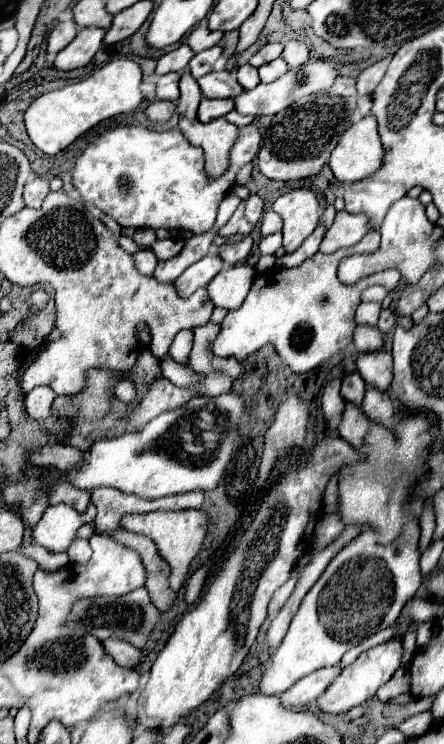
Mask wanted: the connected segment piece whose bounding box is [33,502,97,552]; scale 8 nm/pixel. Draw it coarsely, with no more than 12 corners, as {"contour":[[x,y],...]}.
{"contour":[[65,504],[49,506],[33,528],[33,542],[65,552],[77,528],[95,520]]}

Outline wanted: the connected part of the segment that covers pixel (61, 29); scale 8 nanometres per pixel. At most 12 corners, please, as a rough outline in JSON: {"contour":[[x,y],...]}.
{"contour":[[75,20],[59,22],[47,40],[53,60],[77,36]]}

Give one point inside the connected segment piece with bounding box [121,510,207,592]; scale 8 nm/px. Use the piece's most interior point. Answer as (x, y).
(178, 535)

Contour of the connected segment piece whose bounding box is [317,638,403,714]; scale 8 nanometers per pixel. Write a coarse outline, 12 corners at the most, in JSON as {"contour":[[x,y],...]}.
{"contour":[[397,638],[359,654],[317,698],[341,714],[375,696],[401,666]]}

